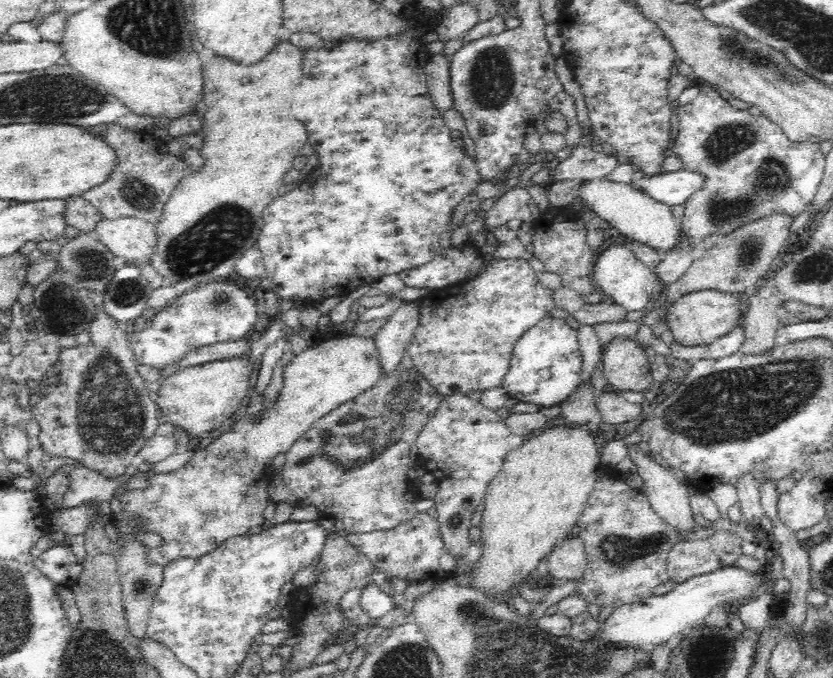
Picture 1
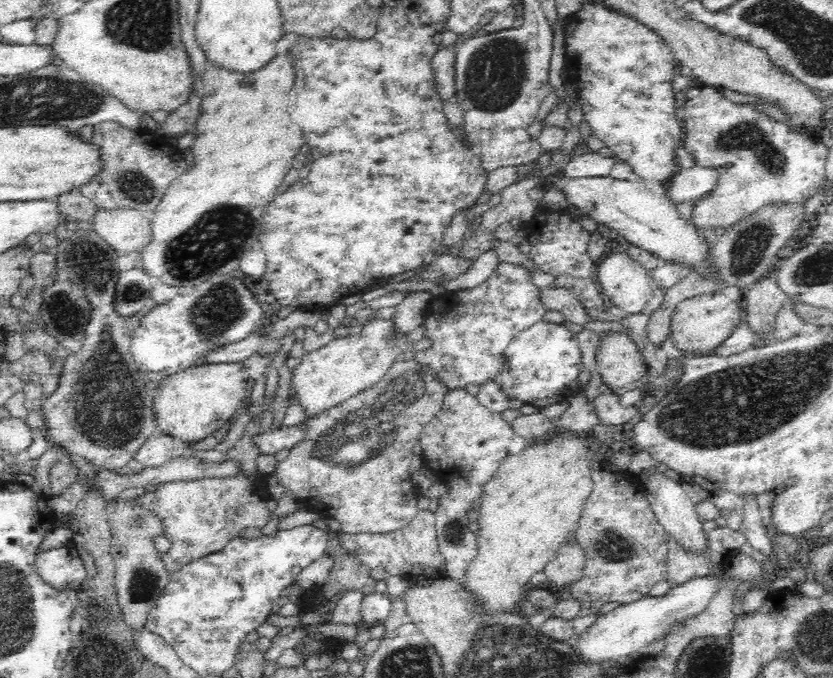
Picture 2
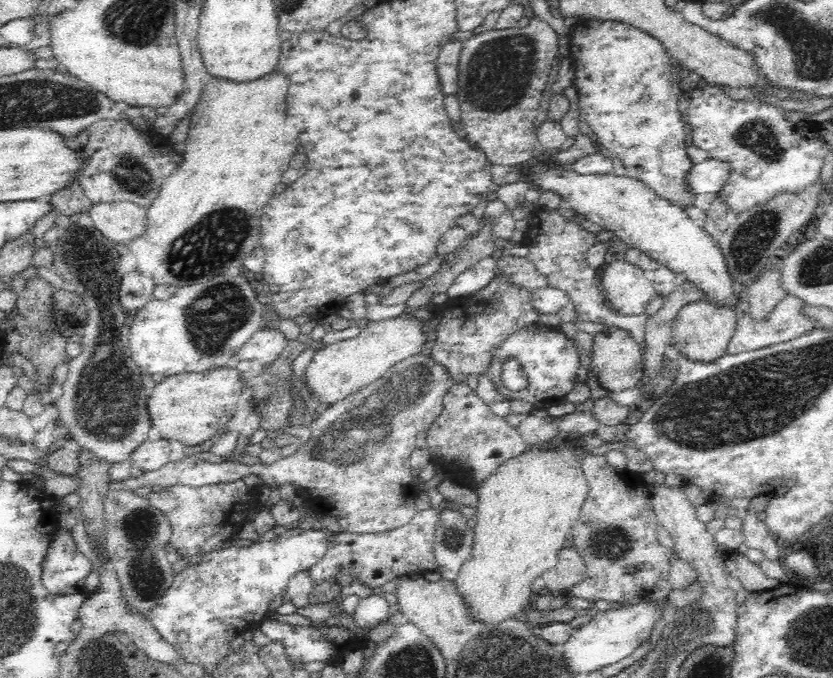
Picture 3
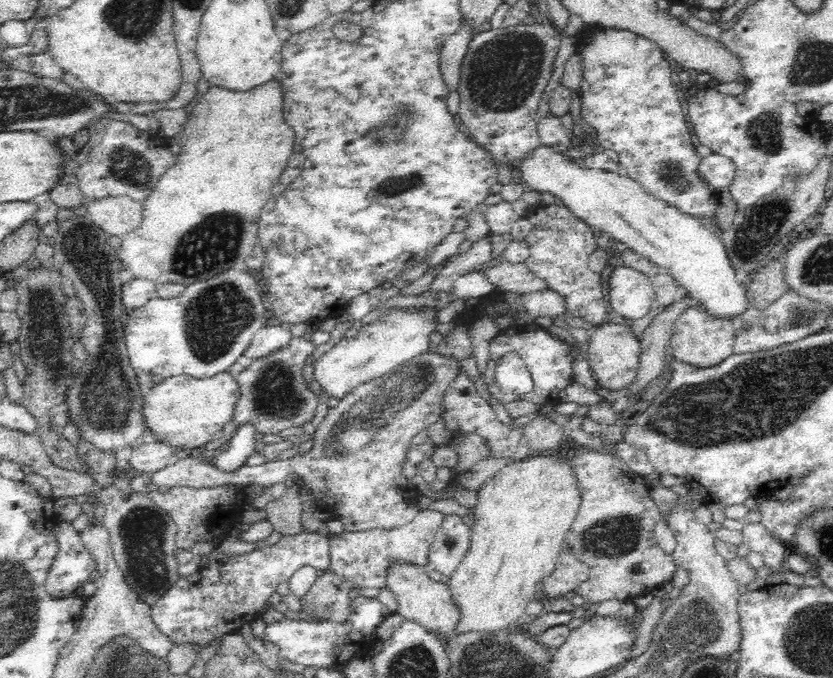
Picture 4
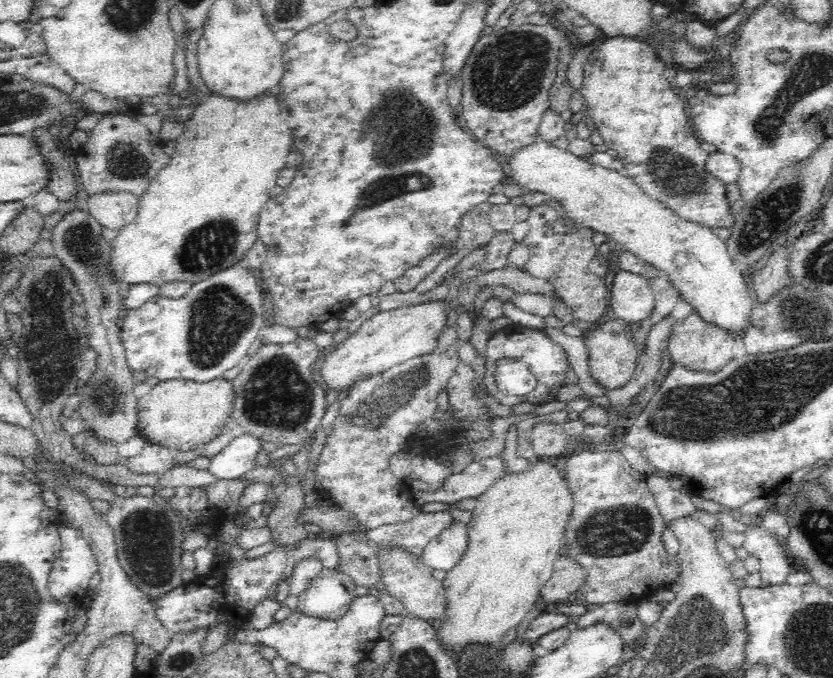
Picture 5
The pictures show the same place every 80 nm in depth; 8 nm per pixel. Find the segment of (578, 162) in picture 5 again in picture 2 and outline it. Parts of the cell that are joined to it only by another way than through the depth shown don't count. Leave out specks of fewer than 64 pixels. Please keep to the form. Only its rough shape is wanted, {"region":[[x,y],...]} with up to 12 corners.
{"region":[[641,180],[544,182],[664,263],[720,280],[714,241]]}

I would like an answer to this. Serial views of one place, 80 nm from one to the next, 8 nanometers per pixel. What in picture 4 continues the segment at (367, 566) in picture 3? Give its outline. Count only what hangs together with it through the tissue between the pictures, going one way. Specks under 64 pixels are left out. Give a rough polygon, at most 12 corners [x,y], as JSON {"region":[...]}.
{"region":[[444,514],[330,535],[330,568],[352,586],[385,584],[392,560],[428,566]]}

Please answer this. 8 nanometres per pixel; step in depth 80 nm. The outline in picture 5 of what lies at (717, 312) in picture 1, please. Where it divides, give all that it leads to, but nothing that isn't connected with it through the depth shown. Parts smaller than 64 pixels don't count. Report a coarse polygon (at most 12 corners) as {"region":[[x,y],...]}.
{"region":[[695,312],[672,326],[675,367],[712,375],[732,360],[734,336]]}

